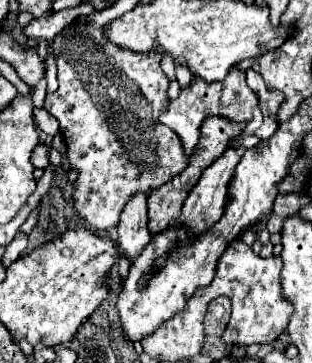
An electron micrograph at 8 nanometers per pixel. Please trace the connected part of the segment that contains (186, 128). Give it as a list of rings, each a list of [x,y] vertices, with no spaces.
[[[231,68],[227,74],[227,80],[207,84],[205,80],[199,80],[197,76],[191,78],[191,84],[187,88],[181,88],[179,96],[175,100],[169,100],[167,112],[159,116],[159,122],[169,126],[183,142],[187,154],[193,152],[193,146],[199,140],[199,126],[207,116],[223,116],[235,122],[247,122],[247,136],[253,134],[261,126],[261,108],[257,94],[247,86],[245,72],[241,68]]]

